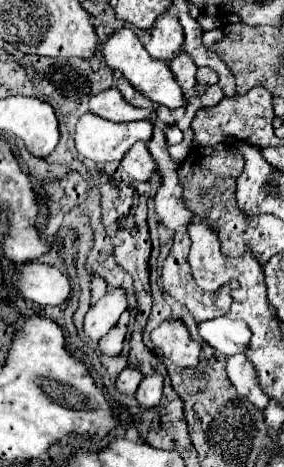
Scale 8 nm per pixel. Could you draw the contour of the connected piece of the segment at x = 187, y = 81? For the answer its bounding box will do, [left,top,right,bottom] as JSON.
[169,52,197,94]

